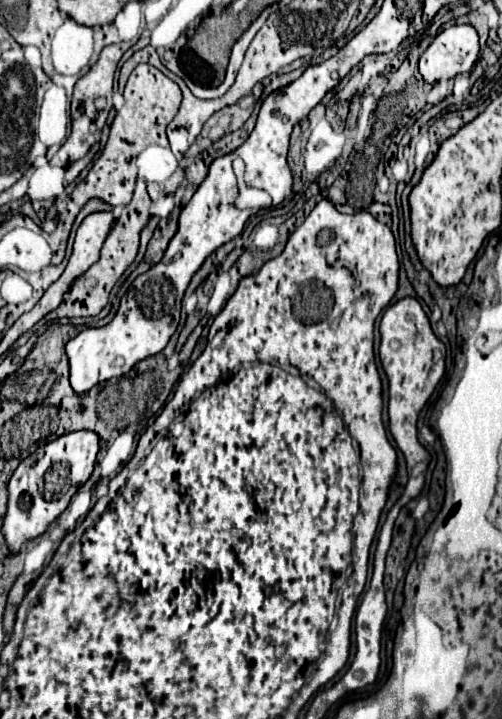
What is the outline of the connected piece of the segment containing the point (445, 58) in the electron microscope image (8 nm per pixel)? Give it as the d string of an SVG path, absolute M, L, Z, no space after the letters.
M463 24L463 26L451 26L443 30L431 44L429 48L421 54L419 58L419 72L427 84L439 82L439 80L451 80L461 72L469 72L471 66L475 64L479 54L479 36L473 26Z

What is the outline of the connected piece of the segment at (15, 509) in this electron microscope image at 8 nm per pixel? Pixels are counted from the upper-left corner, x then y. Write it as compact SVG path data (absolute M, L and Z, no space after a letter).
M77 430L39 446L17 466L9 480L9 506L3 522L5 540L13 552L19 552L27 540L41 536L63 514L73 494L89 480L97 452L99 436L91 430Z

